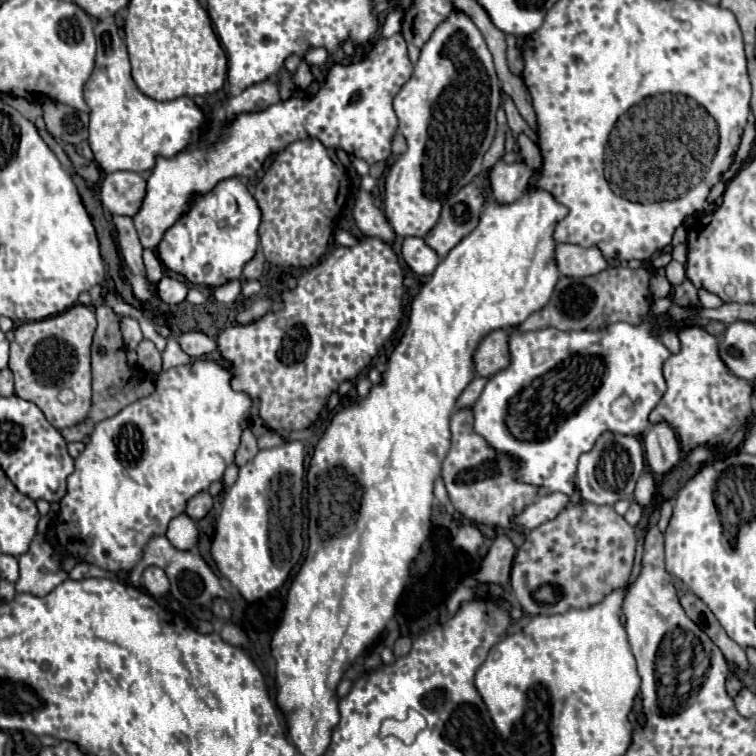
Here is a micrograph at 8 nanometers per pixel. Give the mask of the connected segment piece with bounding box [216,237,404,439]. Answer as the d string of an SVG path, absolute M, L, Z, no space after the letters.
M364 237L354 247L336 247L316 267L306 269L298 277L296 289L282 293L282 311L266 313L248 325L228 327L218 335L216 347L232 365L232 389L244 391L252 401L258 401L260 419L282 439L286 439L290 431L314 425L326 399L338 385L368 369L378 349L396 331L402 319L402 279L404 275L396 253L376 237Z

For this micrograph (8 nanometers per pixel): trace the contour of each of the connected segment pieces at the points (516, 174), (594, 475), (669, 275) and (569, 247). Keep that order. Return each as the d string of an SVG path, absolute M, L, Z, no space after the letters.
M498 161L488 175L492 197L496 203L512 203L512 199L520 199L520 191L530 185L534 171L524 163L502 163Z
M606 431L596 441L592 451L580 455L576 469L576 483L580 489L582 501L596 505L614 505L620 499L628 499L636 487L638 477L644 471L644 451L638 437L632 435L616 435Z
M670 261L666 265L666 279L670 281L670 285L680 285L684 281L684 265L678 261Z
M572 243L556 245L556 265L560 267L560 275L568 275L576 279L596 275L608 267L598 247L586 249L586 247L572 245Z

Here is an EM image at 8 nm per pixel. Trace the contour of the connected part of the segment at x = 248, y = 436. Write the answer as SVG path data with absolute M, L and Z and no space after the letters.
M250 427L244 429L244 435L240 439L240 447L236 451L236 463L244 465L248 459L254 459L258 453L258 445L256 445L256 435L252 433Z

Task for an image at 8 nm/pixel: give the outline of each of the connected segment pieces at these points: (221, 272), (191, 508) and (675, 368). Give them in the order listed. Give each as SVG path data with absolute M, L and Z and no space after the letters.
M238 177L222 179L212 191L198 197L190 211L184 213L158 243L158 259L180 273L192 285L220 287L226 281L240 279L242 267L258 249L260 209L250 191Z
M202 491L200 495L196 495L196 497L192 497L192 499L188 501L186 515L190 515L194 521L198 521L198 519L202 519L210 509L212 509L212 497L210 497L208 491Z
M688 325L678 331L680 351L664 361L666 393L648 417L650 425L668 423L680 439L680 449L690 453L694 447L708 445L712 451L720 451L732 435L750 419L750 395L752 385L740 379L724 367L718 355L718 341L700 325Z

